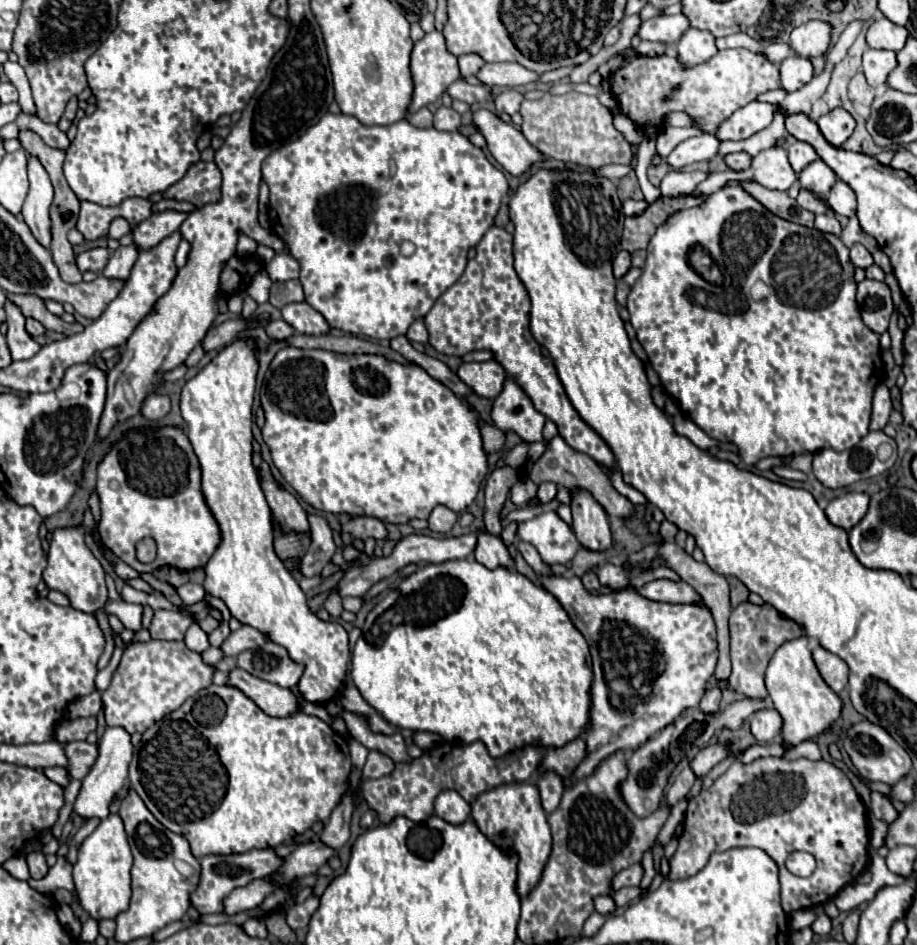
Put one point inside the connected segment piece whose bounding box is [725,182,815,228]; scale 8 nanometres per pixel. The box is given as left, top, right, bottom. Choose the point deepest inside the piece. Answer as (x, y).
(775, 201)

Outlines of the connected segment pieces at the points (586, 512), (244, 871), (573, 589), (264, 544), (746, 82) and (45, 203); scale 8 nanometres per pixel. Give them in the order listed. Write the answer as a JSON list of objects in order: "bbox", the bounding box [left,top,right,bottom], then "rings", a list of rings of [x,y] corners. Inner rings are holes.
[{"bbox":[571,490,613,552],"rings":[[[575,490],[571,492],[571,510],[573,510],[573,532],[583,548],[591,552],[605,552],[613,544],[613,534],[607,522],[605,510],[591,498],[589,492]]]},{"bbox":[191,848,285,914],"rings":[[[265,848],[229,856],[205,856],[199,862],[201,862],[201,880],[197,890],[191,894],[191,904],[199,914],[215,914],[223,912],[223,902],[235,888],[243,888],[253,880],[263,880],[273,876],[275,872],[281,872],[281,864],[285,862],[285,858],[281,858],[273,848]]]},{"bbox":[539,576,717,786],"rings":[[[539,576],[541,586],[551,592],[561,606],[571,616],[573,624],[585,636],[591,656],[593,656],[593,688],[591,688],[591,728],[585,736],[585,758],[571,774],[565,778],[565,786],[573,786],[579,780],[591,776],[601,762],[605,762],[615,752],[631,752],[643,746],[649,738],[661,732],[665,726],[673,724],[685,710],[697,708],[703,698],[707,684],[717,666],[717,638],[715,620],[711,610],[703,602],[691,604],[671,604],[655,602],[639,594],[635,588],[623,588],[611,594],[591,594],[583,586],[581,578],[563,576]]]},{"bbox":[181,336,349,704],"rings":[[[249,336],[237,338],[235,342],[225,346],[193,380],[189,380],[181,392],[181,414],[187,426],[185,430],[201,464],[203,496],[221,530],[221,542],[215,554],[205,564],[207,578],[203,582],[203,588],[211,596],[221,598],[227,604],[231,616],[235,616],[239,622],[259,628],[273,642],[285,646],[289,656],[295,662],[305,666],[305,672],[299,680],[299,690],[303,698],[309,702],[323,704],[331,698],[337,698],[341,690],[345,688],[349,642],[347,642],[347,632],[341,624],[321,622],[315,614],[309,612],[305,592],[299,588],[297,580],[283,566],[281,558],[275,554],[275,548],[273,548],[271,510],[267,506],[265,492],[259,484],[257,470],[251,462],[251,442],[253,442],[251,404],[253,404],[253,392],[255,392],[255,376],[259,370],[257,352],[259,352],[257,338],[249,338]]]},{"bbox":[611,48,777,134],"rings":[[[745,48],[721,50],[709,62],[695,68],[683,68],[675,58],[667,56],[637,56],[611,76],[611,90],[619,100],[619,108],[635,124],[659,126],[667,112],[683,110],[693,116],[707,134],[715,134],[715,128],[737,108],[777,86],[777,66],[763,54]]]},{"bbox":[23,156,53,250],"rings":[[[29,156],[29,194],[23,204],[23,218],[33,236],[47,250],[51,248],[51,218],[49,208],[53,202],[53,186],[45,168]]]}]

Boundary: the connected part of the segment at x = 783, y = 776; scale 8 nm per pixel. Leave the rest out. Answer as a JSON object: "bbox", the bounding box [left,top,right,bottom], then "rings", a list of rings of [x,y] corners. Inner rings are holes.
{"bbox":[669,758,869,914],"rings":[[[757,758],[751,764],[741,764],[739,760],[731,764],[731,768],[715,780],[709,790],[701,790],[699,796],[689,800],[689,808],[683,820],[683,834],[679,838],[679,846],[669,860],[669,880],[685,880],[695,876],[695,872],[707,866],[707,860],[713,852],[725,852],[735,846],[755,846],[765,850],[779,866],[781,878],[781,904],[787,914],[805,908],[817,908],[833,900],[839,890],[851,884],[861,872],[869,868],[869,822],[867,810],[857,796],[851,780],[839,770],[833,762],[825,760],[785,760],[785,758]],[[805,850],[815,856],[817,870],[809,878],[801,878],[791,874],[785,868],[785,860],[791,852]]]}

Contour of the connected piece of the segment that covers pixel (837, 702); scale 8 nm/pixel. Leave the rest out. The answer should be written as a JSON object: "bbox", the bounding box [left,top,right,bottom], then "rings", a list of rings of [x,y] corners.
{"bbox":[765,636,843,748],"rings":[[[807,636],[795,638],[775,652],[765,672],[765,684],[775,710],[783,718],[783,748],[795,748],[803,740],[811,740],[815,736],[821,736],[823,732],[829,732],[843,712],[843,700],[825,684],[811,658]]]}

